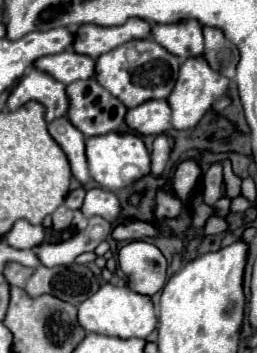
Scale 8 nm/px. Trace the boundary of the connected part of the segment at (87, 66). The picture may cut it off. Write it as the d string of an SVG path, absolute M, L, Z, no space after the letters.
M64 50L58 54L42 56L34 62L36 68L48 72L52 78L62 84L72 84L76 80L88 80L94 76L94 60L90 56L82 56L74 50Z

